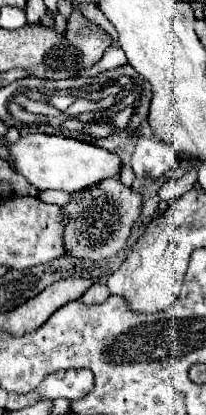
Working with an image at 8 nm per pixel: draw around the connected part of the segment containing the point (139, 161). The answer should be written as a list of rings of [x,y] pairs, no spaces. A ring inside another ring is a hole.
[[[139,135],[135,151],[131,155],[131,167],[139,179],[143,177],[157,179],[169,173],[171,169],[177,169],[179,159],[169,143],[159,141],[155,137]]]

